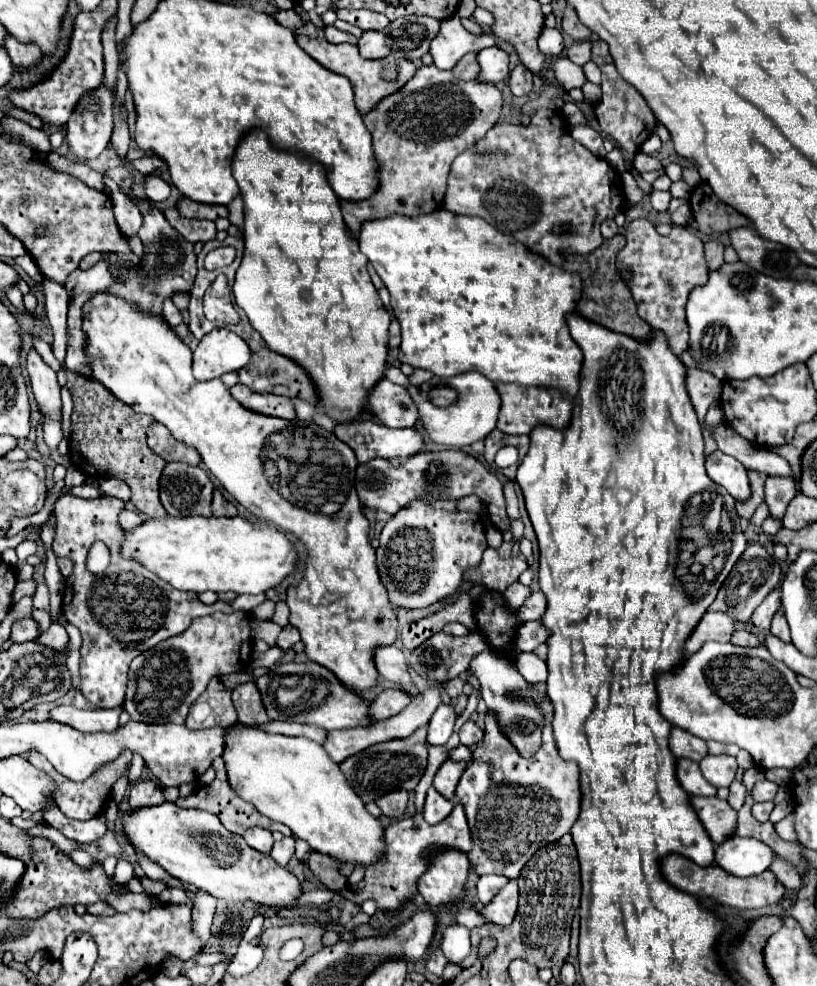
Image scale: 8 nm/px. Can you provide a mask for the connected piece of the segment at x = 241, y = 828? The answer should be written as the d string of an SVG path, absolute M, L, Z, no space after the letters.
M217 758L217 760L215 760L215 770L217 770L217 778L213 780L213 784L197 788L191 796L187 796L187 798L179 798L177 804L179 804L181 808L197 808L197 810L205 810L205 812L211 812L211 814L219 816L221 824L223 824L231 834L239 834L239 836L241 836L247 828L261 826L261 828L267 828L267 830L271 830L271 832L279 830L279 832L283 832L285 836L291 836L291 830L289 830L287 826L277 824L277 822L269 820L267 816L259 814L251 802L247 802L247 800L243 800L243 798L239 798L239 796L235 794L235 790L229 786L227 770L225 770L225 762L223 762L223 758Z

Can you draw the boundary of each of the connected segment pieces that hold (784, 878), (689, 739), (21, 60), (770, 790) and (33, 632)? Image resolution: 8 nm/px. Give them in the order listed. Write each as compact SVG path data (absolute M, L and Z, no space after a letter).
M775 858L775 866L771 866L771 872L779 878L779 882L787 888L787 892L791 896L797 896L801 890L801 878L799 874L795 874L795 870L791 870L791 866L787 866L787 862Z
M679 728L671 730L669 748L677 758L689 758L695 762L699 762L703 758L703 748L705 748L705 756L707 756L707 744L701 738L687 734L685 730L679 730Z
M7 38L5 42L5 50L11 56L15 66L23 66L23 68L31 68L31 66L39 66L41 64L41 50L37 46L23 46L21 42L15 42L15 38Z
M761 780L753 786L753 790L749 790L753 802L765 802L765 800L773 800L777 794L777 784L769 782L769 780Z
M23 618L23 620L17 620L13 624L13 630L11 630L11 640L13 642L27 642L27 640L37 640L41 634L41 628L39 624L33 620L33 618Z

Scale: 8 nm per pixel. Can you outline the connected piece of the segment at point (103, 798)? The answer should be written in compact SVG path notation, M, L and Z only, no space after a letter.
M31 752L29 754L29 762L43 770L45 774L51 774L51 778L55 780L55 784L59 784L59 794L55 794L55 800L57 800L57 806L61 808L61 812L69 818L75 818L75 820L91 820L95 818L97 814L103 812L105 808L105 802L109 800L111 796L111 788L113 784L125 774L125 770L131 766L131 760L133 760L133 754L121 754L115 762L111 762L111 766L103 766L103 770L97 770L91 778L87 778L85 782L73 782L73 780L67 780L67 778L61 778L61 774L49 764L46 758L43 758L43 754L35 754Z

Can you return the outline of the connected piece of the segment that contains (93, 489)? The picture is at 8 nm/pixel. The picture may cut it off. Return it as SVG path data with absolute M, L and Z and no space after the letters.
M81 484L81 486L73 488L71 494L81 496L81 498L97 498L97 496L101 496L101 490L97 486L91 486L91 484Z

